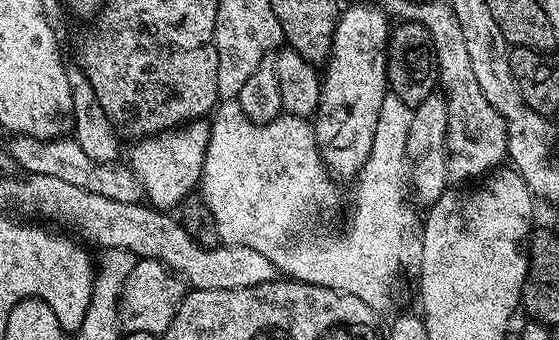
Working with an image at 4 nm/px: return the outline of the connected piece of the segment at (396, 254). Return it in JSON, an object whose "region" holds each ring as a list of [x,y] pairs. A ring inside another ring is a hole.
{"region":[[[388,93],[384,97],[384,105],[380,105],[380,115],[382,123],[376,121],[372,153],[368,153],[368,161],[364,161],[352,183],[354,208],[350,211],[350,220],[346,223],[343,235],[314,232],[317,203],[325,201],[326,190],[332,179],[326,170],[326,164],[322,162],[322,154],[314,136],[314,124],[301,115],[283,113],[271,123],[254,123],[242,111],[237,99],[219,102],[210,123],[210,141],[204,159],[200,195],[202,199],[208,195],[210,199],[226,199],[226,231],[234,231],[234,239],[238,239],[237,245],[256,249],[256,253],[268,257],[275,270],[285,278],[299,279],[301,283],[320,285],[348,293],[352,297],[360,297],[360,301],[364,301],[364,305],[373,311],[385,313],[390,307],[390,294],[394,291],[394,282],[397,281],[402,266],[419,246],[420,219],[410,208],[411,200],[408,198],[412,188],[406,150],[414,108],[404,105],[400,97]]]}

